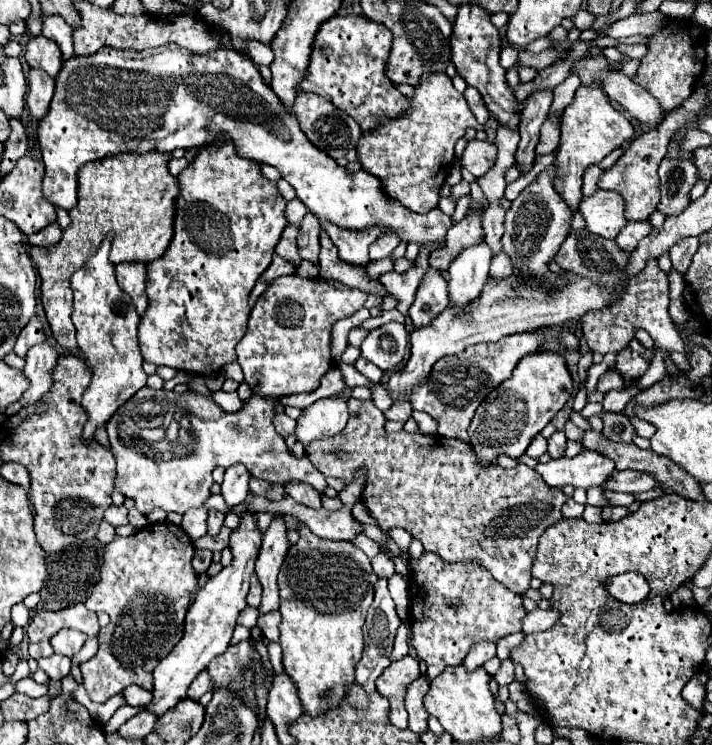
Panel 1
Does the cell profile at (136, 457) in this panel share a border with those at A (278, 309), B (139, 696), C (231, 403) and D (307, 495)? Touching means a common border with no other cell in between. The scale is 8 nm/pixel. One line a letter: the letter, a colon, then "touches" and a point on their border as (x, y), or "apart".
A: touches (266, 396)
B: apart
C: touches (223, 408)
D: touches (306, 483)

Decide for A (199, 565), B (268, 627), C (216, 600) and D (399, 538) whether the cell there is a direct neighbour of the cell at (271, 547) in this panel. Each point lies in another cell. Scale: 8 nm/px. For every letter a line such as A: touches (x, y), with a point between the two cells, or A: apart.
A: apart
B: touches (269, 611)
C: touches (257, 553)
D: apart

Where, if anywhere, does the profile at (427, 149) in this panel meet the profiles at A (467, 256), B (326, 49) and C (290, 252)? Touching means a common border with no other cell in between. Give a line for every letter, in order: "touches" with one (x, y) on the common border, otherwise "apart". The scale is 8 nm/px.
A: apart
B: touches (390, 120)
C: apart

